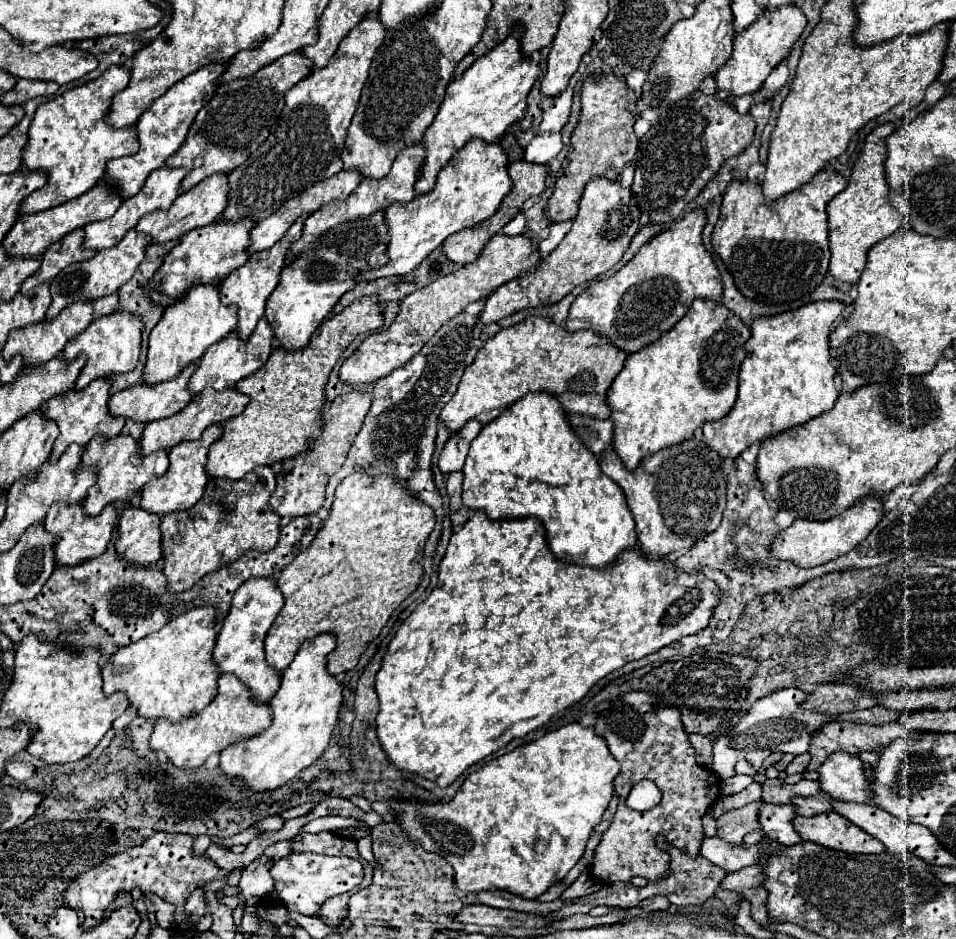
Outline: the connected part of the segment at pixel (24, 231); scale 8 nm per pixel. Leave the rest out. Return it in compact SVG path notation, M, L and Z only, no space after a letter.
M97 183L93 189L89 189L81 197L71 199L63 205L57 205L55 209L47 209L47 211L41 211L41 213L17 217L15 225L9 229L9 233L3 239L3 247L5 247L9 257L37 257L37 255L43 255L45 249L51 243L59 241L63 235L67 235L75 229L81 229L87 223L103 221L107 217L113 217L113 213L119 209L119 205L121 205L121 199L117 195L111 195L111 191L103 191L103 183Z

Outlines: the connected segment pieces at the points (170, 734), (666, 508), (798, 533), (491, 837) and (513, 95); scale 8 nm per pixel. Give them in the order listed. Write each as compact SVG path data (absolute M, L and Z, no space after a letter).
M221 675L217 685L219 689L215 699L199 715L185 719L183 723L163 723L163 719L155 723L155 729L149 741L151 749L163 751L175 767L181 767L181 769L201 767L209 755L221 753L223 749L239 741L245 741L271 725L269 707L257 705L251 699L251 693L247 691L247 687L243 687L243 683L235 679L235 675Z
M695 431L695 437L679 447L669 447L647 457L633 473L623 467L611 447L603 451L599 463L601 471L623 489L637 525L641 551L647 557L667 557L681 547L691 547L695 541L719 527L725 509L725 479L721 475L723 461L715 451L707 449L701 431Z
M863 499L863 503L855 503L851 511L839 515L839 519L831 519L831 523L811 523L805 519L793 521L793 525L781 531L771 543L771 557L781 561L791 561L797 567L817 567L827 561L833 561L845 553L849 553L857 543L861 543L871 529L883 517L883 499Z
M569 723L479 767L463 781L449 803L423 805L403 801L395 805L395 815L409 839L441 855L455 869L455 887L461 891L505 889L525 899L535 899L559 883L583 855L593 827L613 797L613 779L617 773L619 763L609 753L607 741L593 727Z
M513 31L499 47L479 57L459 79L451 81L439 113L431 127L425 131L425 165L415 181L415 193L423 195L435 187L437 173L463 149L469 139L483 139L485 143L497 143L505 129L521 119L527 109L527 93L539 75L539 65L533 65L529 57L519 51L519 31Z

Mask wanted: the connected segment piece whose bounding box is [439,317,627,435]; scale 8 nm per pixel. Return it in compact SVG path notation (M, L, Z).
M525 319L515 327L499 331L479 349L475 361L465 369L455 395L443 407L439 423L449 435L461 431L471 419L487 425L527 393L553 395L565 413L609 419L611 411L605 395L623 369L625 359L627 355L623 355L623 351L615 351L615 347L609 347L609 343L593 331L571 333L549 319Z

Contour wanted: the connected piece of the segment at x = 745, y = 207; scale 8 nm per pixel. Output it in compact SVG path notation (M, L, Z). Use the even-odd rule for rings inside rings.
M823 169L819 177L813 177L809 183L805 183L791 195L785 195L783 199L779 199L779 203L769 203L769 205L763 203L759 183L739 181L727 187L727 193L721 205L721 215L713 229L713 249L725 261L725 267L731 273L739 293L745 299L763 305L765 315L779 315L779 313L785 313L787 309L797 307L797 301L801 301L805 295L815 291L817 285L821 285L829 269L825 207L845 187L847 187L847 181L837 171L831 171L831 169Z

